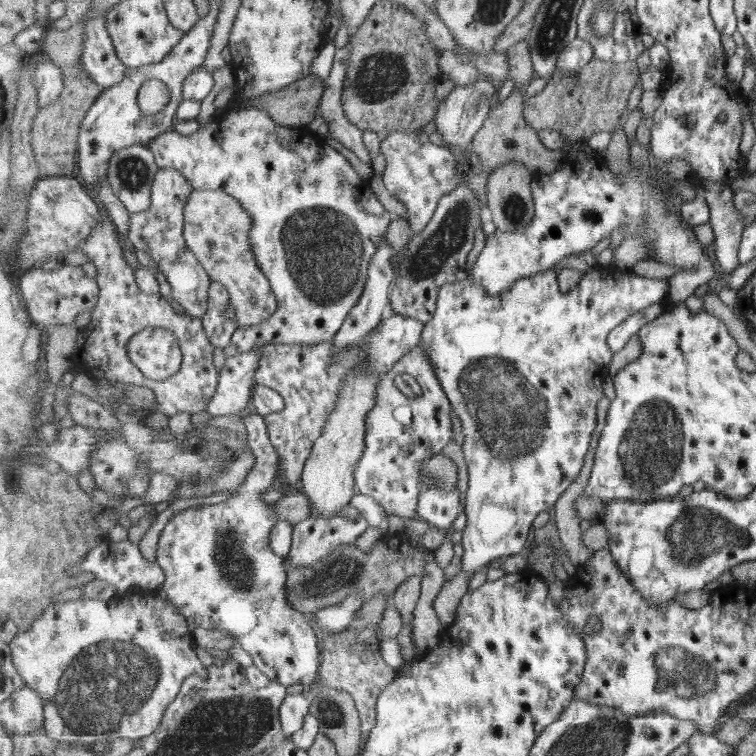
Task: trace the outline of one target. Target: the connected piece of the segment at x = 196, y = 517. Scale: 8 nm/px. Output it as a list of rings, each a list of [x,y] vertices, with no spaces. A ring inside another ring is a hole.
[[[253,412],[244,420],[244,424],[248,431],[247,442],[256,455],[252,473],[236,488],[237,492],[232,498],[216,505],[183,509],[166,523],[156,551],[156,562],[166,574],[166,581],[160,589],[189,621],[201,628],[218,628],[239,640],[240,646],[251,656],[253,664],[271,680],[288,688],[293,684],[313,687],[320,674],[319,638],[307,622],[307,616],[305,618],[306,611],[297,609],[288,599],[285,558],[277,556],[269,542],[273,527],[279,520],[273,504],[265,502],[263,494],[276,486],[280,456],[269,440],[265,417]]]

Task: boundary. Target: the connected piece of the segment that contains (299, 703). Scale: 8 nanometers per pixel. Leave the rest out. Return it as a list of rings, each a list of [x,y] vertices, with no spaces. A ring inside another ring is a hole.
[[[290,691],[284,704],[280,706],[280,721],[282,722],[282,736],[291,735],[303,728],[306,716],[310,713],[311,702],[305,694]]]

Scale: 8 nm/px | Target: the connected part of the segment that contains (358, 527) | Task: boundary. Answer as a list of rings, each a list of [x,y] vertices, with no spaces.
[[[351,504],[329,518],[321,516],[306,518],[294,526],[292,548],[286,559],[297,568],[315,565],[319,560],[329,557],[335,549],[353,545],[369,525],[371,525],[371,521]]]

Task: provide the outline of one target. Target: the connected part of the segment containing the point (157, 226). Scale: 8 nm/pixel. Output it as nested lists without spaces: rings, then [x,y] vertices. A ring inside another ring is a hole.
[[[160,167],[152,186],[149,210],[130,214],[132,225],[129,227],[128,239],[131,246],[148,252],[153,258],[154,266],[167,277],[172,298],[180,309],[195,319],[201,319],[208,311],[209,289],[213,280],[189,248],[184,235],[185,205],[193,191],[192,182],[180,170],[175,167]]]

